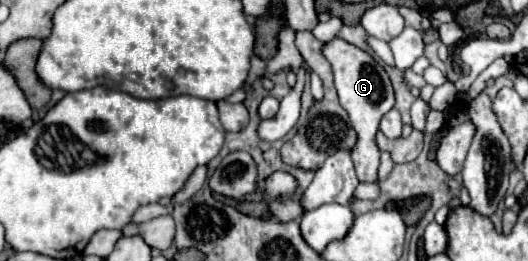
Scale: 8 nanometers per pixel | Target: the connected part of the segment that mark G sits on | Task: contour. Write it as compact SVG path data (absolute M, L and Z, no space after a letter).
M341 38L329 40L323 46L321 54L327 58L327 62L333 68L335 88L337 88L341 106L349 114L349 120L351 120L351 124L357 132L357 144L351 150L351 154L365 154L365 168L363 166L355 168L355 172L359 172L359 182L377 182L381 150L375 144L375 134L379 132L379 120L395 104L395 94L393 94L391 80L389 80L385 68L379 62L375 62L375 58L371 54L367 54L365 50L345 42Z

